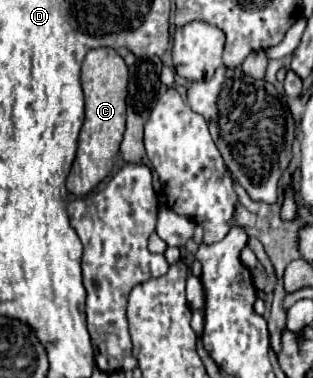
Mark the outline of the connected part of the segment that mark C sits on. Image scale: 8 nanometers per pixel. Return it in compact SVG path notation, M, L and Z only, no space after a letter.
M96 48L86 54L82 64L85 119L78 138L78 154L71 166L70 176L66 178L69 193L86 196L112 172L126 126L126 88L128 68L114 48Z

